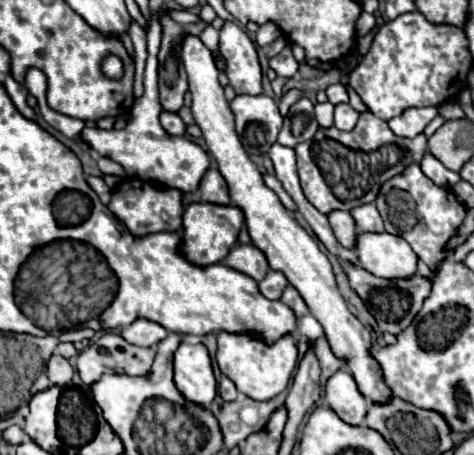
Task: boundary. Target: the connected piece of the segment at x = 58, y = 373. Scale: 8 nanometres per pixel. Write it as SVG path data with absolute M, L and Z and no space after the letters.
M54 353L48 361L48 379L52 385L60 385L60 387L68 387L72 385L72 365L68 359L64 359L62 355Z

